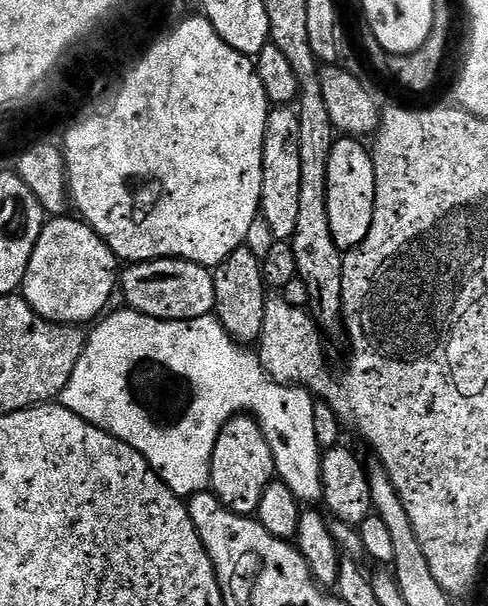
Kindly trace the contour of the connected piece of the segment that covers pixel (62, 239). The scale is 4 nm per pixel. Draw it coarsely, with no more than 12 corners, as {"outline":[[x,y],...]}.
{"outline":[[75,216],[44,225],[21,297],[47,322],[94,323],[115,253]]}

